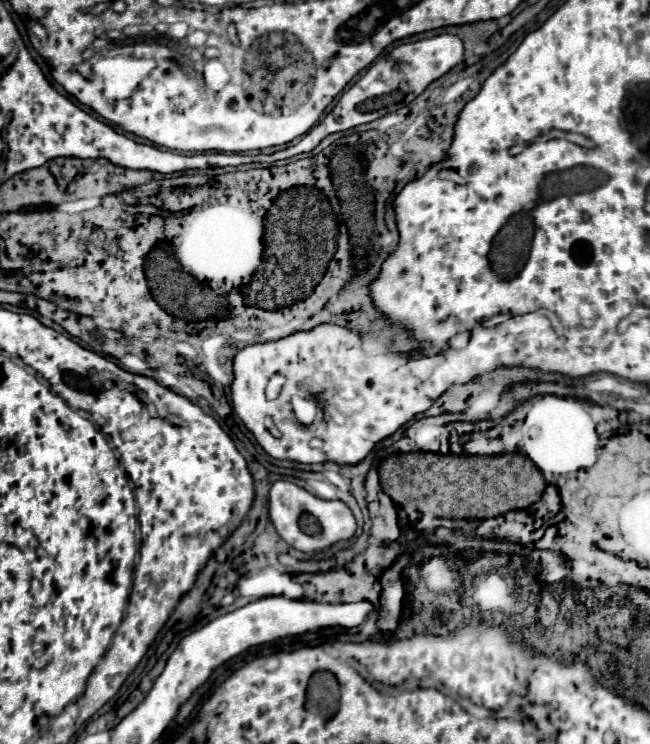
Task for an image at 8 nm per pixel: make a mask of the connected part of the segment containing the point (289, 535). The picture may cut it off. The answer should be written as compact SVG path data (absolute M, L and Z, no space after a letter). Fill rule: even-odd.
M274 482L270 488L270 518L279 536L292 548L316 554L356 534L356 520L340 500L320 500L292 482Z

